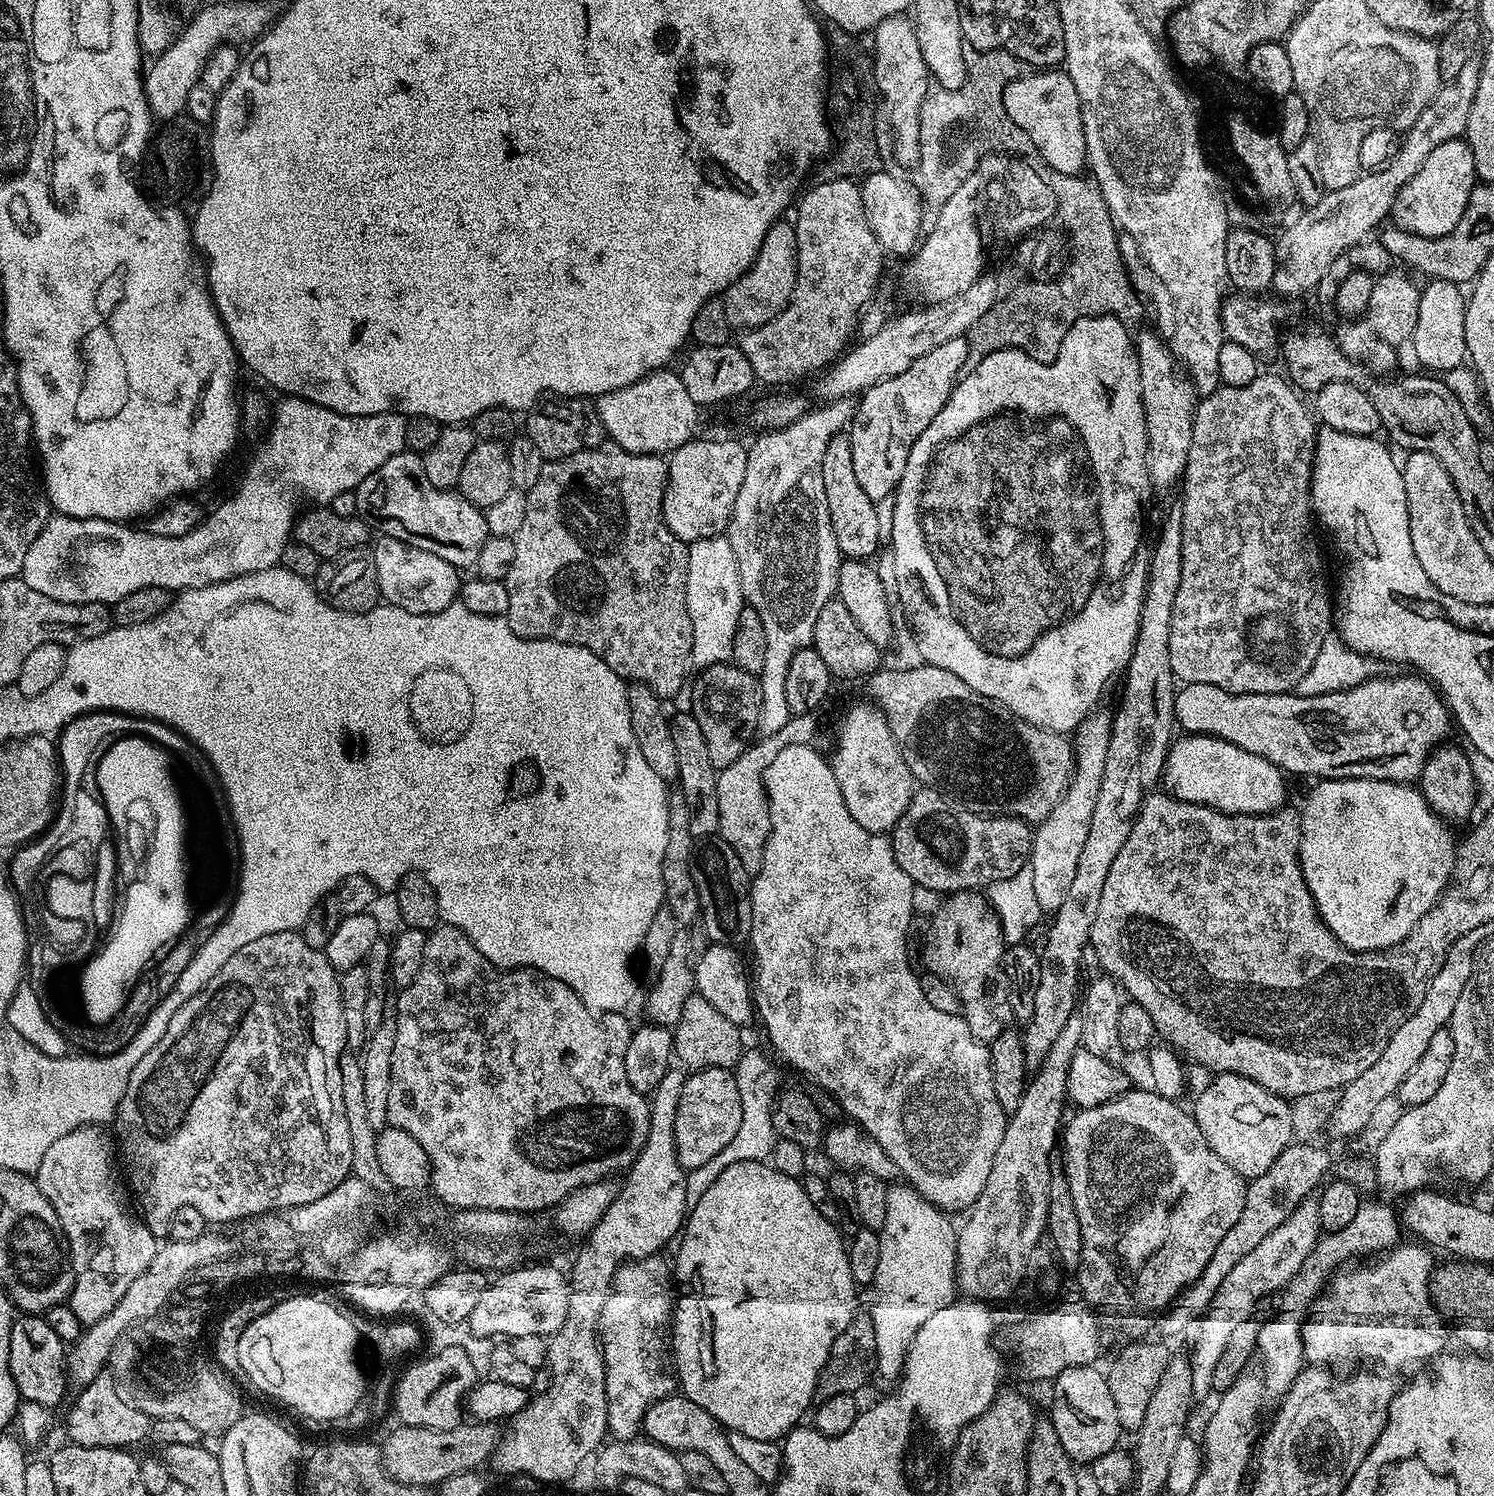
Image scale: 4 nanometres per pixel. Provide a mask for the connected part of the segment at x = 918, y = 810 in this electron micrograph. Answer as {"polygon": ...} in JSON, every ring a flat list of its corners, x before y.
{"polygon":[[924,786,913,791,910,806,906,806,906,814,898,818,891,830,890,839,894,858,898,866,906,870,913,885,928,888,937,894,951,894,984,890,1006,878,1014,878,1014,874,1018,874,1018,870,1029,863,1033,835,1033,829,1023,820,1016,820,1013,816,981,816,957,810,935,788]]}

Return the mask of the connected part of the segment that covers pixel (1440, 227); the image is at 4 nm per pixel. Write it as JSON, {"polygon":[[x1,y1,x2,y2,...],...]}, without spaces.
{"polygon":[[1467,139,1442,142,1442,146,1432,151,1426,162,1422,162,1422,170,1418,170,1418,174,1414,174,1414,178,1402,186,1390,213,1391,223,1422,238,1450,234,1450,230,1458,226,1458,218,1462,218,1462,210,1466,210,1472,187,1477,183,1474,154]]}

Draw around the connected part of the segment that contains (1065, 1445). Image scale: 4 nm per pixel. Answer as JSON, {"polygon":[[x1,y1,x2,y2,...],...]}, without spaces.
{"polygon":[[1074,1366,1058,1374,1052,1388,1050,1419,1062,1442,1062,1450,1077,1465,1090,1466,1102,1454,1110,1454,1121,1443,1122,1429,1118,1422,1118,1409,1110,1395,1107,1375,1096,1366]]}

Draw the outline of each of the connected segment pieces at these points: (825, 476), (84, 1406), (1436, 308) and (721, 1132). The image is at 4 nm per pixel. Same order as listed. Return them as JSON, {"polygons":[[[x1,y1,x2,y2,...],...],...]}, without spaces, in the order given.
{"polygons":[[[851,435,830,438,826,454,822,454,822,486,826,490,826,506,830,510,830,530,834,530,834,542,838,542,841,557,871,561,871,556,880,548,880,516,876,513,877,501,872,500,870,494,862,490,858,478,854,478]],[[102,1374,86,1387,79,1389,76,1401,68,1412,68,1437,74,1444,91,1448,122,1448,140,1444,150,1436,150,1418,142,1410,134,1410,130,1402,122,1402,111,1375]],[[1445,280,1429,281,1421,289,1418,322,1411,340,1420,366,1432,372,1443,372,1461,367,1467,357,1465,346,1466,298,1459,285]],[[727,1068,693,1071,685,1079,678,1114,674,1114,674,1146,680,1165,685,1170,706,1166,738,1134,738,1126,742,1126,742,1098,738,1098,735,1075]]]}

